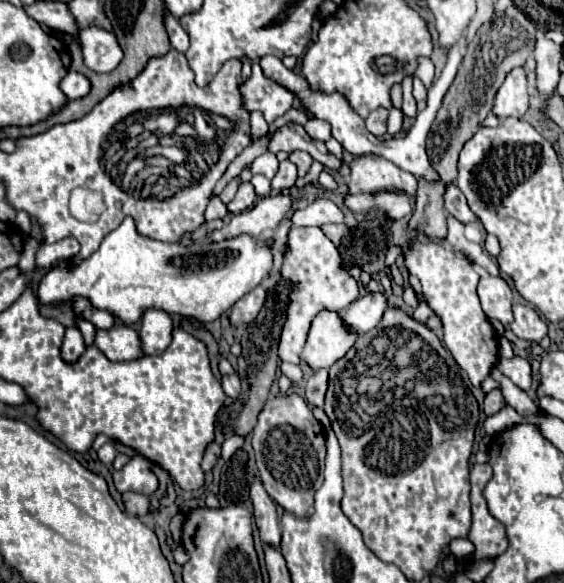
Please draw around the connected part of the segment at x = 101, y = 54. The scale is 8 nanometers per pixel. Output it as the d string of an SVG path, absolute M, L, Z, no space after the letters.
M89 26L81 30L81 48L85 66L93 72L111 72L123 58L123 50L117 44L115 34Z

